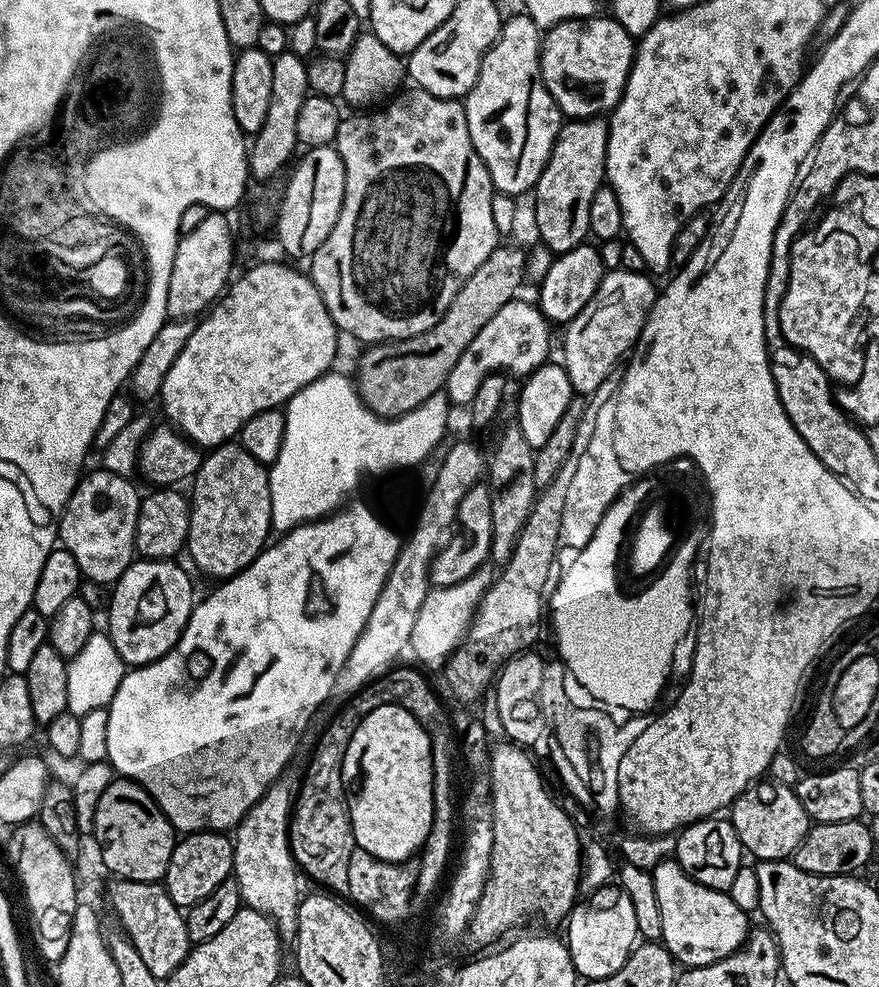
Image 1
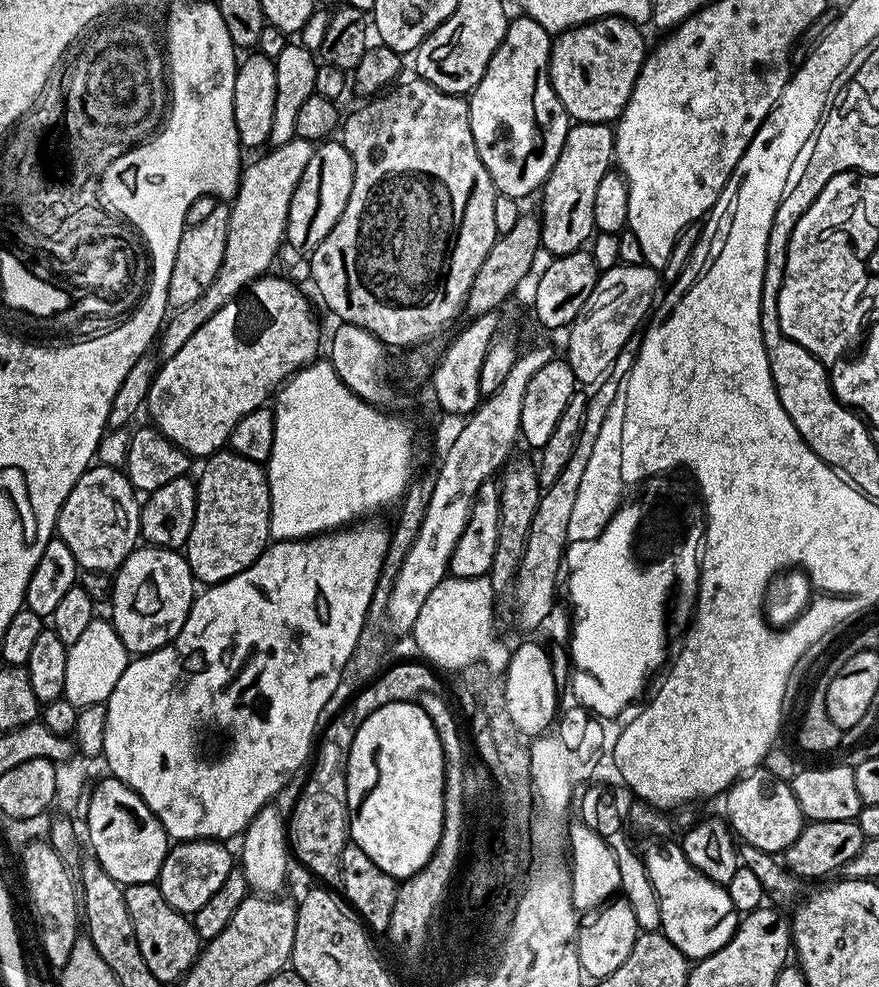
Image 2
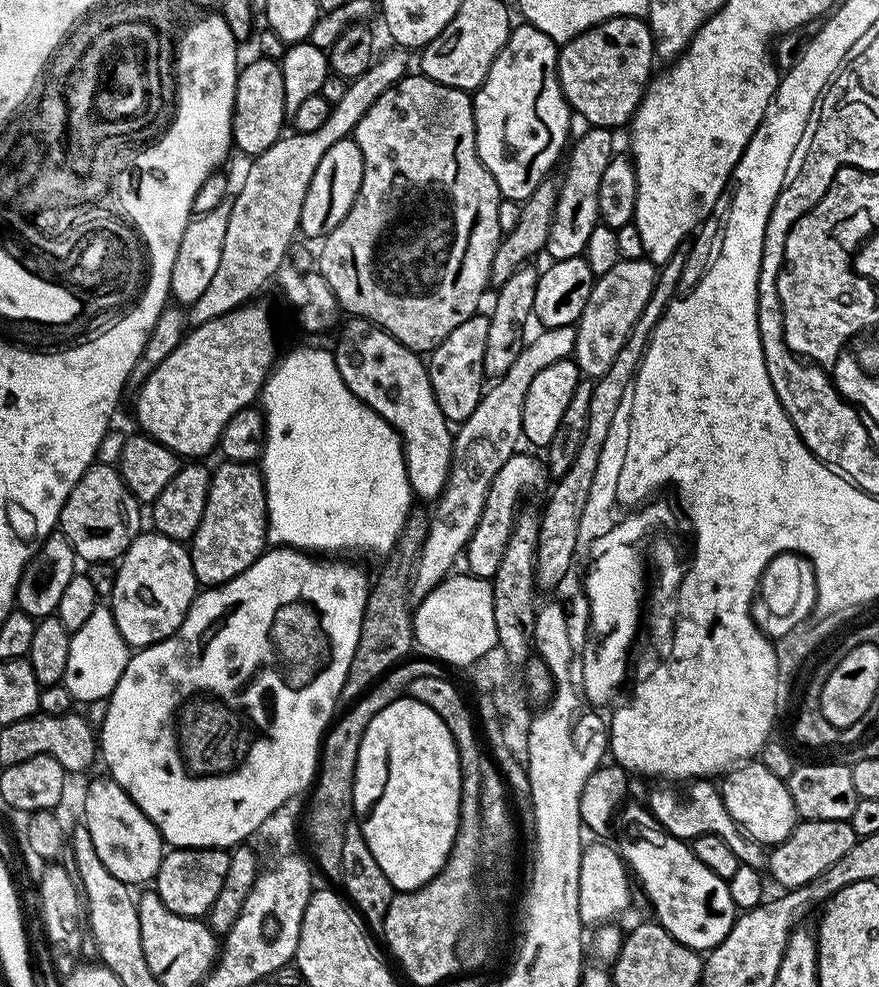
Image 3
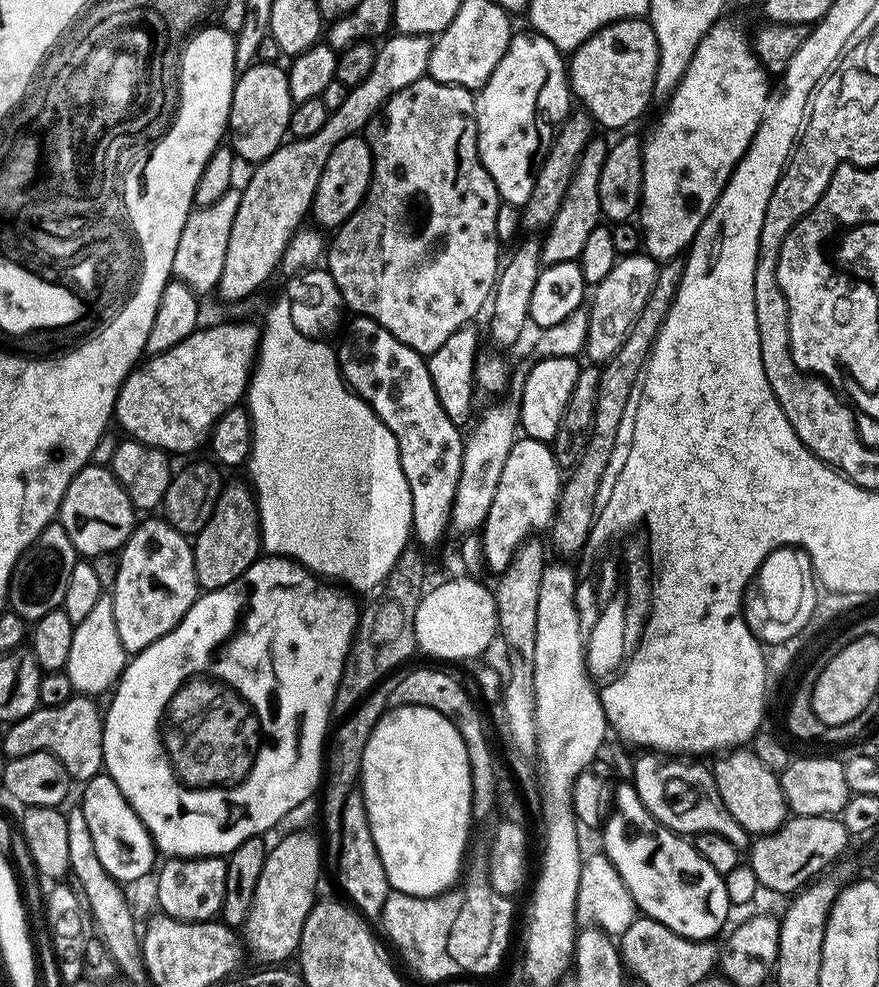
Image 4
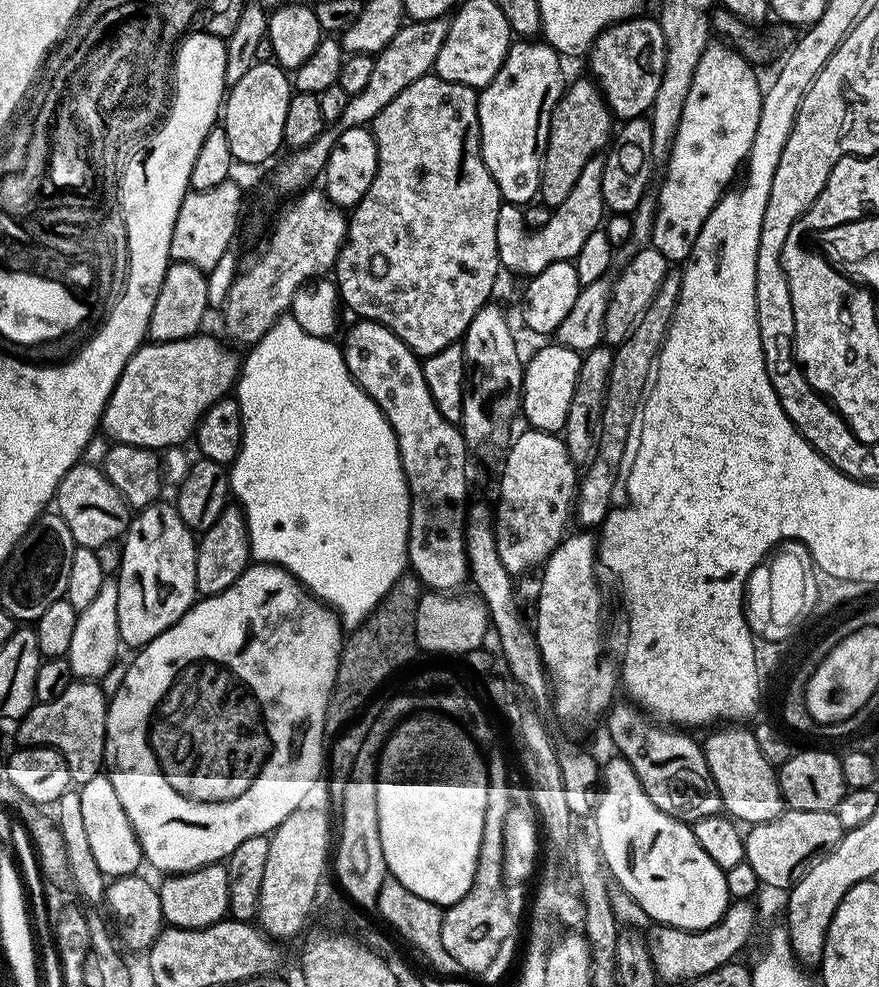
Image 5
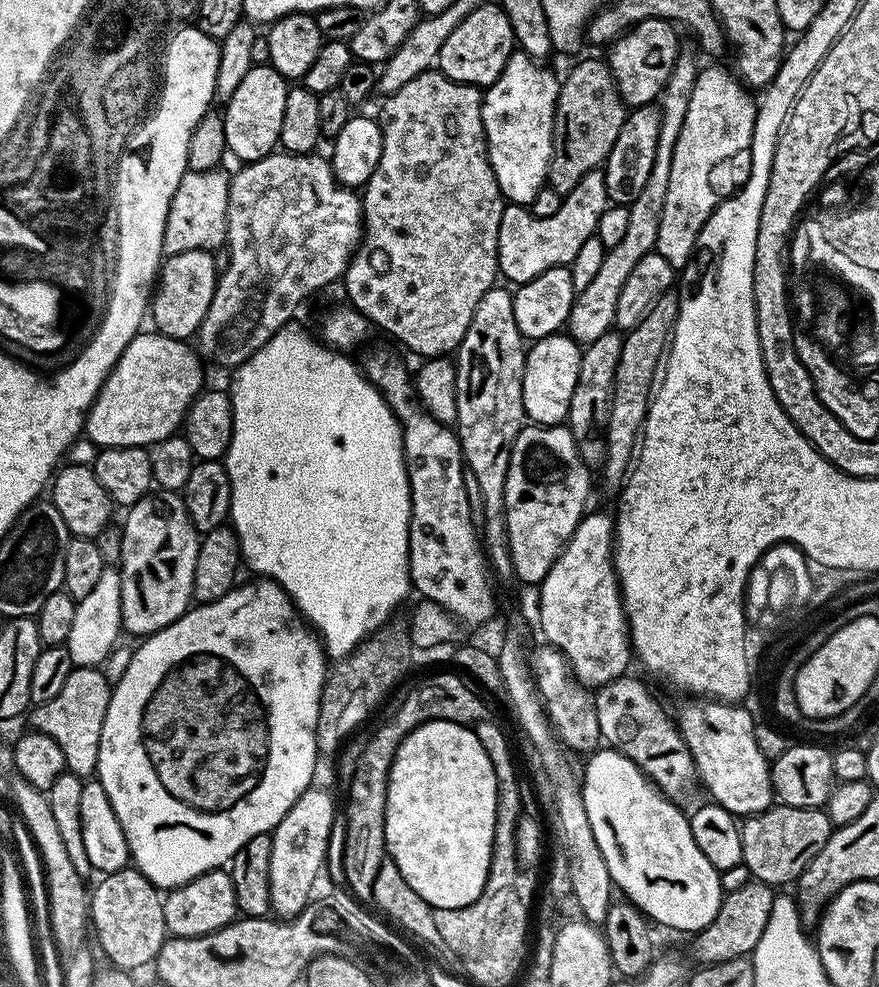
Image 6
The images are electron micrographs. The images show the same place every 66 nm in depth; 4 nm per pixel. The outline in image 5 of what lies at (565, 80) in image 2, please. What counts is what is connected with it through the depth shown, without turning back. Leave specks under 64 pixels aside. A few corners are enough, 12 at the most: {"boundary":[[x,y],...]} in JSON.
{"boundary":[[659,19],[609,24],[586,56],[621,121],[651,109],[666,50]]}

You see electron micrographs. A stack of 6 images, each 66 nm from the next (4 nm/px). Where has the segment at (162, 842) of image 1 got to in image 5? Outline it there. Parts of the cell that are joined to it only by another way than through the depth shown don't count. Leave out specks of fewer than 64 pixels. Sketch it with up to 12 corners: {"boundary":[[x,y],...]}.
{"boundary":[[114,782],[79,785],[94,862],[108,878],[144,860]]}

